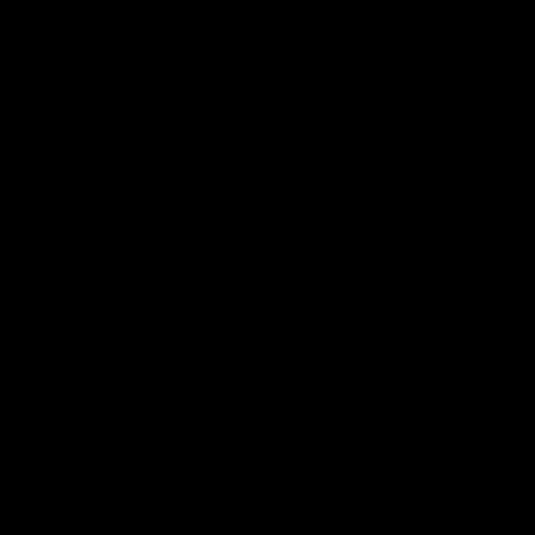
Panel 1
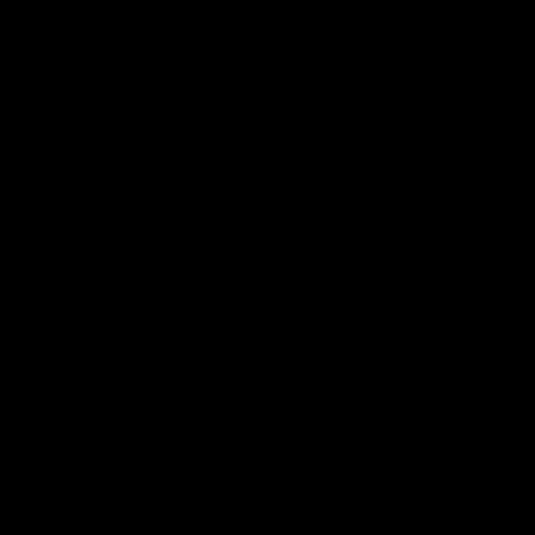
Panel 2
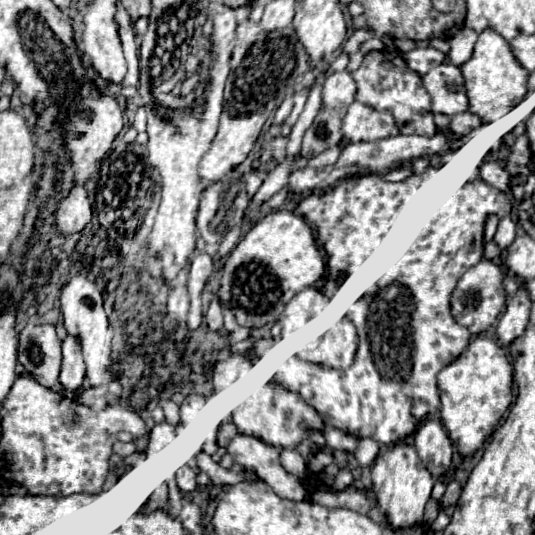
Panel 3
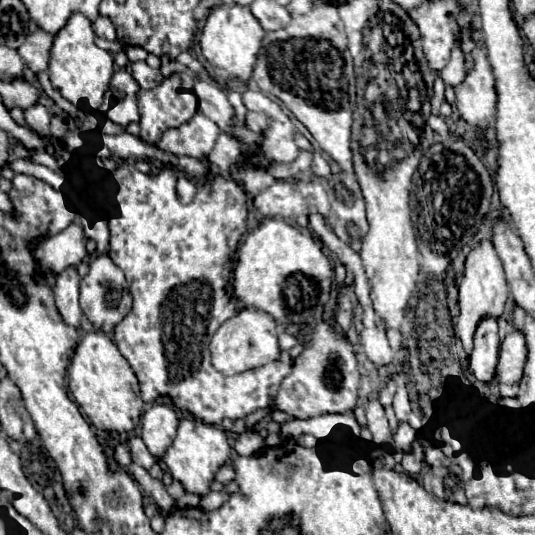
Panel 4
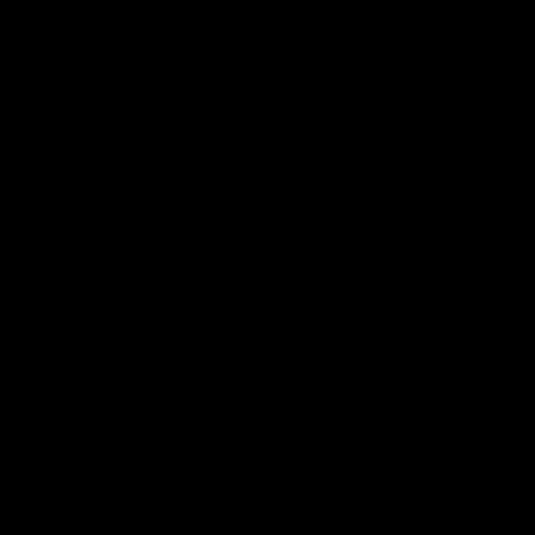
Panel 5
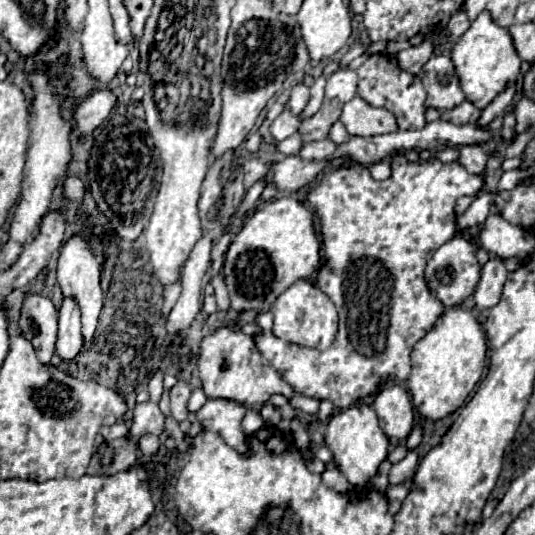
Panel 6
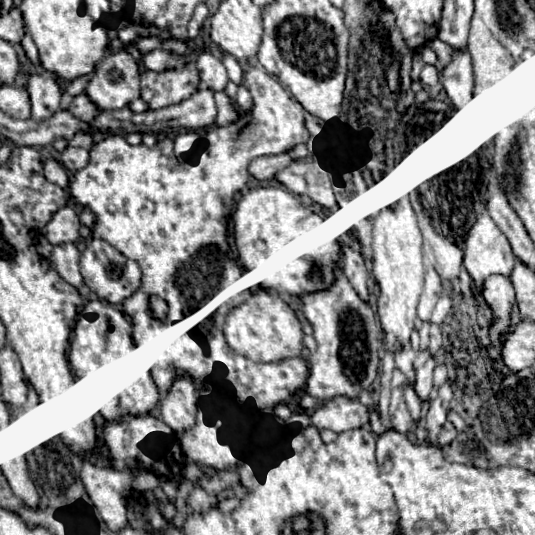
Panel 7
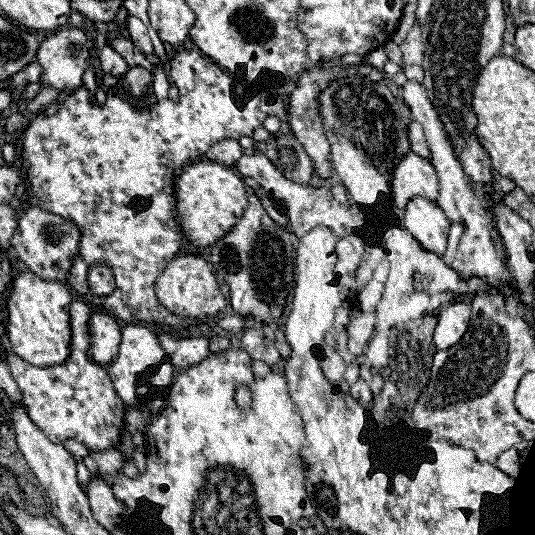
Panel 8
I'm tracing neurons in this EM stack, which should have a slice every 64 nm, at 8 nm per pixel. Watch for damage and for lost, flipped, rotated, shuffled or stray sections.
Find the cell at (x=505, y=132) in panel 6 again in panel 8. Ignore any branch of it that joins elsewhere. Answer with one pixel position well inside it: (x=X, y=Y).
(x=9, y=49)

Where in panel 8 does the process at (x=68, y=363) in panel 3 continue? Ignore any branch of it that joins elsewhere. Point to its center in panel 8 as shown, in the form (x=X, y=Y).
(x=429, y=226)

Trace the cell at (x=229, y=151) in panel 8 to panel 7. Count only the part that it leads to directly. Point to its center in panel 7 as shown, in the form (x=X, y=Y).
(x=264, y=168)

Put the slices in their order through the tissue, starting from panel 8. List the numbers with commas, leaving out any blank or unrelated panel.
8, 7, 4, 6, 3

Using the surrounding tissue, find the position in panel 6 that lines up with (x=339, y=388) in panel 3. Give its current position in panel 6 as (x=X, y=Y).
(x=310, y=364)

